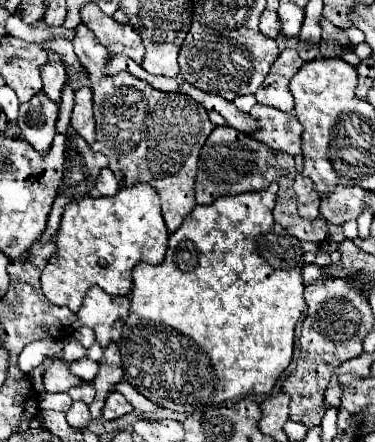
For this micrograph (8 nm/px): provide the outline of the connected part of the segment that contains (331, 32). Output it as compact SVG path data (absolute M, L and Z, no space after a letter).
M326 18L320 20L322 26L322 42L320 42L320 52L324 58L332 58L332 50L340 50L340 54L354 50L354 44L348 40L346 32L332 26Z

